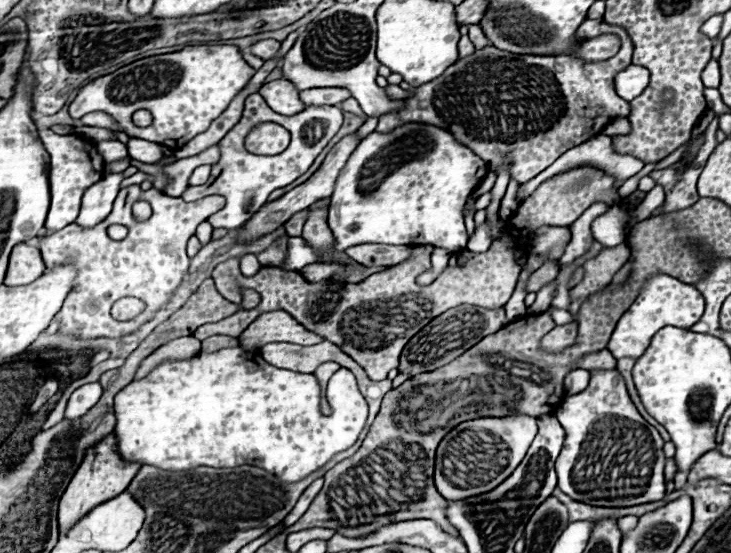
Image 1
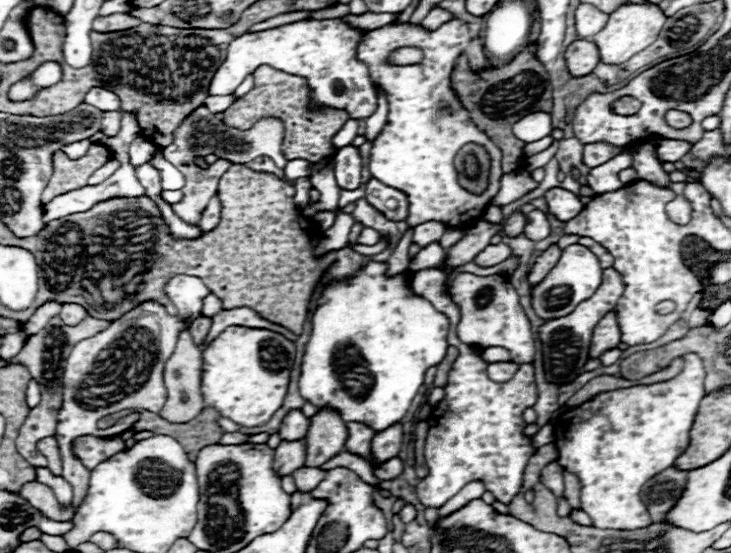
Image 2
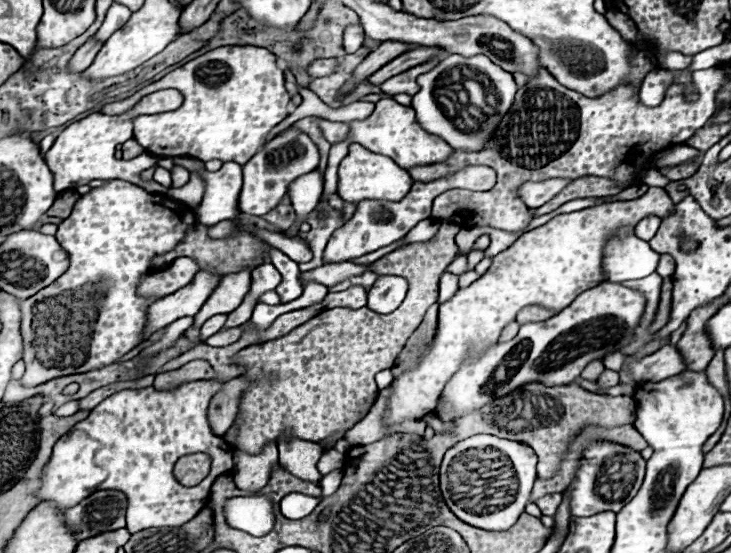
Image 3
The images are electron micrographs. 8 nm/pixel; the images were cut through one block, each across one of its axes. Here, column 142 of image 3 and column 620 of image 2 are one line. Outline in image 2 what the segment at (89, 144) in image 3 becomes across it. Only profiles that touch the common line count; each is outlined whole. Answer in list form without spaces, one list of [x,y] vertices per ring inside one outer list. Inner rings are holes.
[[[622,96],[618,102],[612,102],[612,110],[618,112],[618,114],[622,114],[622,116],[636,114],[640,110],[640,106],[642,106],[642,102],[636,100],[636,98],[632,98],[632,96]],[[619,154],[608,162],[595,167],[588,174],[588,186],[596,194],[620,190],[624,184],[618,180],[619,172],[632,166],[633,157],[630,154]]]

